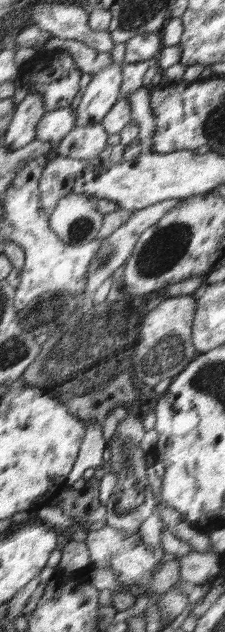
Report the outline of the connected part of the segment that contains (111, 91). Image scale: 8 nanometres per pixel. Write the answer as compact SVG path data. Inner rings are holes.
M113 62L109 67L93 74L91 82L77 105L75 125L83 127L102 122L108 111L119 101L123 85L123 65Z

